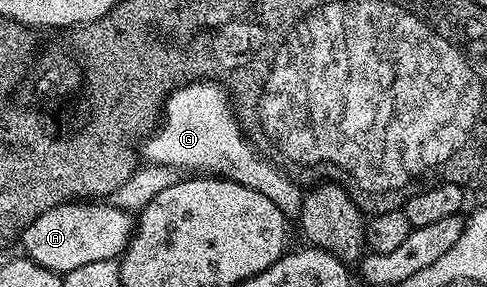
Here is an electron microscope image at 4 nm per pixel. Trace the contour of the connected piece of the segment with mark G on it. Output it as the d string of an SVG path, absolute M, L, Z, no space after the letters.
M203 81L176 88L166 99L160 126L147 134L144 142L141 154L144 159L146 154L147 164L187 167L190 173L209 173L234 180L248 185L248 189L256 189L256 193L264 193L287 217L296 217L302 212L303 188L250 142L226 92L217 83Z

